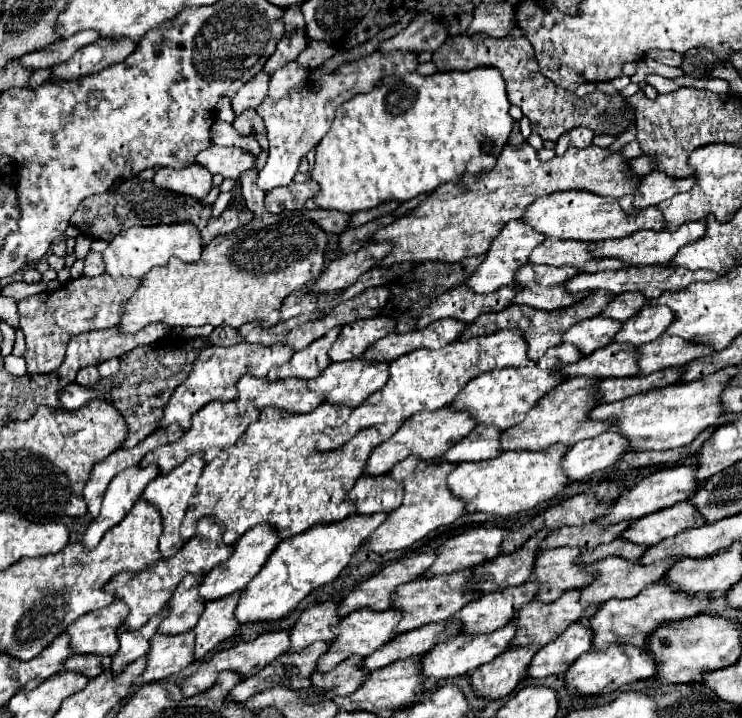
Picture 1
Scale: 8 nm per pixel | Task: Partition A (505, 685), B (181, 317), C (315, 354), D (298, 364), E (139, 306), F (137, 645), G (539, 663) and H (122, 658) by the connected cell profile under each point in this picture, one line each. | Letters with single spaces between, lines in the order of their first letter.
A
B E
C D
F H
G

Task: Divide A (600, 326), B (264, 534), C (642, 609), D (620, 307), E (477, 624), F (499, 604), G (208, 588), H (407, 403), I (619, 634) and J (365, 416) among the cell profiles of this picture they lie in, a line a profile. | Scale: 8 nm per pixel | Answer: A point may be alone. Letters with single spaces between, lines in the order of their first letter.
A
B G
C I
D
E F
H J

